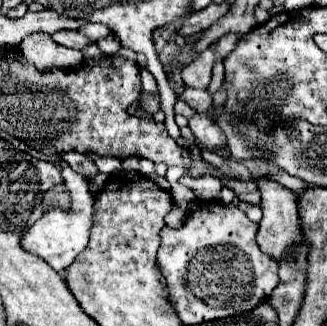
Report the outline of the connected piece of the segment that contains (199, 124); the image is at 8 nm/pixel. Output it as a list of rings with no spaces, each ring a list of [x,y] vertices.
[[[195,113],[189,119],[189,127],[199,145],[203,145],[207,149],[225,147],[225,133],[217,127],[217,123],[211,119],[209,113]]]

